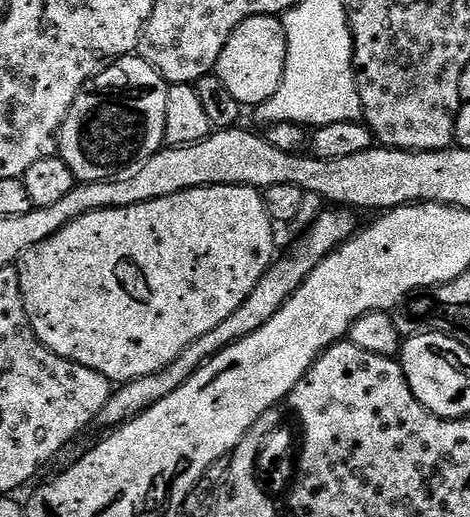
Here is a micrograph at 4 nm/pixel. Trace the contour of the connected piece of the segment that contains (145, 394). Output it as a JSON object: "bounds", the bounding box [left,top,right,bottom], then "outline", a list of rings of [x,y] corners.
{"bounds":[99,206,355,426],"outline":[[[344,206],[329,211],[333,212],[318,214],[313,229],[302,238],[301,245],[290,256],[285,256],[282,260],[281,257],[274,259],[273,265],[263,274],[263,278],[257,283],[255,290],[251,290],[247,302],[243,302],[243,306],[239,306],[239,310],[235,310],[235,314],[231,314],[229,318],[219,322],[219,326],[215,326],[215,330],[203,334],[201,338],[195,338],[195,342],[191,342],[191,346],[187,346],[187,350],[183,350],[179,359],[171,362],[167,367],[150,376],[143,376],[138,380],[130,380],[129,383],[120,385],[110,395],[107,404],[103,406],[99,415],[100,423],[109,424],[108,426],[120,426],[127,420],[134,420],[140,412],[146,412],[151,406],[155,406],[155,402],[159,402],[163,398],[167,398],[167,394],[179,390],[179,386],[183,386],[183,382],[192,378],[197,373],[197,369],[207,363],[216,352],[222,352],[228,344],[233,344],[247,334],[259,330],[259,326],[263,326],[263,322],[267,322],[281,309],[283,302],[287,302],[287,298],[292,296],[296,288],[307,279],[311,270],[315,270],[317,263],[353,235],[355,231],[354,213]]]}

